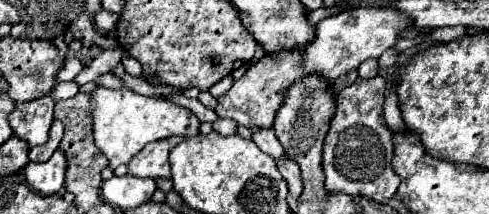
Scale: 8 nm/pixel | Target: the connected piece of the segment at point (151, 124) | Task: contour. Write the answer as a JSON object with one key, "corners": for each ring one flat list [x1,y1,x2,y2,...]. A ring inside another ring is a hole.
{"corners":[[96,88,92,92,92,118,94,118,94,142,104,156,108,156,108,168,118,168,120,164,128,164,146,144,170,138,170,136,184,136,192,138,200,134,200,120,184,106,178,106,168,100,156,100,148,96,140,96,128,88,124,90,110,90,110,88]]}

